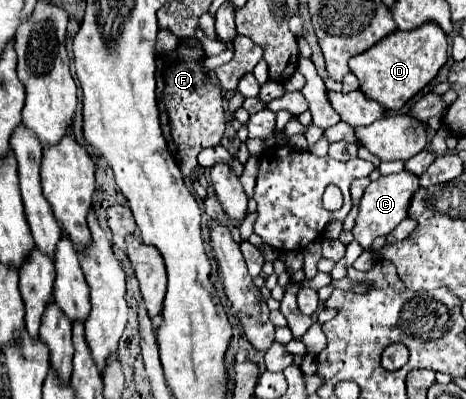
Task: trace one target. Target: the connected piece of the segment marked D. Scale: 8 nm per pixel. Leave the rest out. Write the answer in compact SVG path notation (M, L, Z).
M426 21L426 25L410 31L394 31L390 37L378 41L368 51L350 59L350 71L360 81L360 91L378 101L386 109L402 109L402 105L412 99L420 89L424 89L438 73L438 69L448 59L448 41L440 25Z

